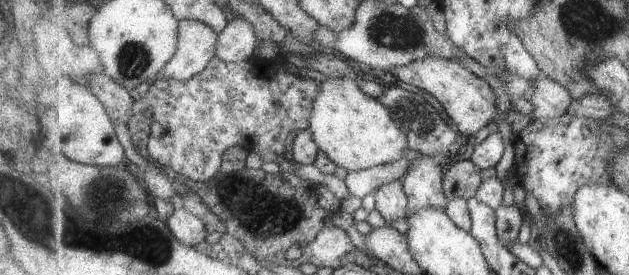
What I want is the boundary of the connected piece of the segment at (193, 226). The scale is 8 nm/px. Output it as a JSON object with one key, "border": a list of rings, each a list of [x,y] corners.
{"border":[[[185,207],[176,209],[167,219],[166,224],[170,226],[175,238],[191,247],[205,241],[208,234],[203,221]]]}

